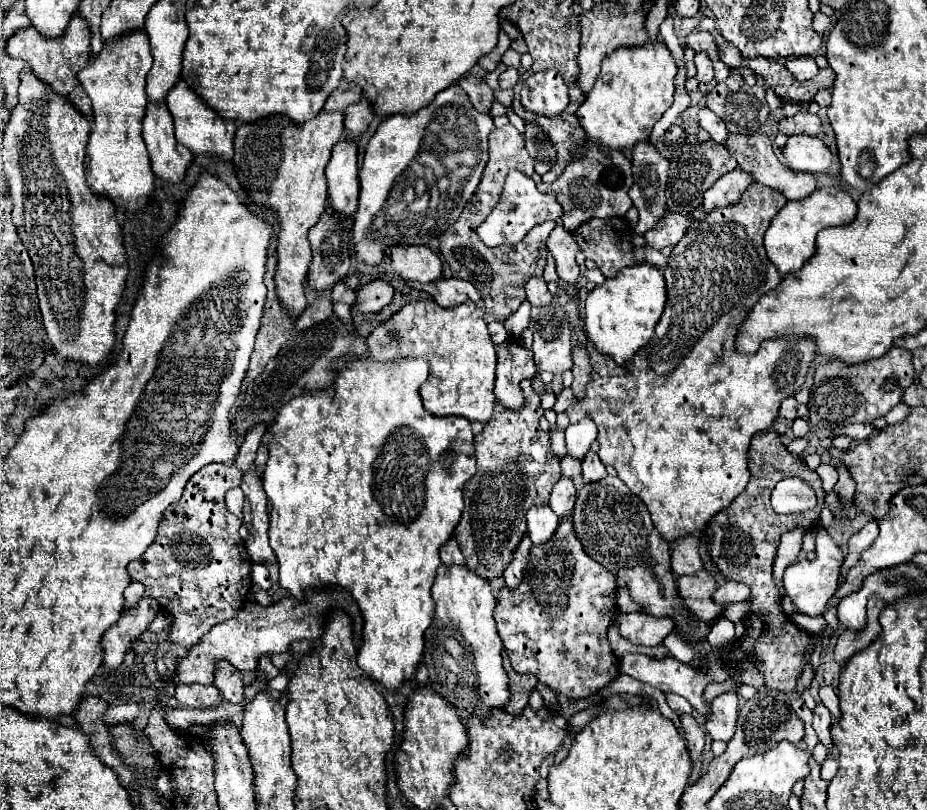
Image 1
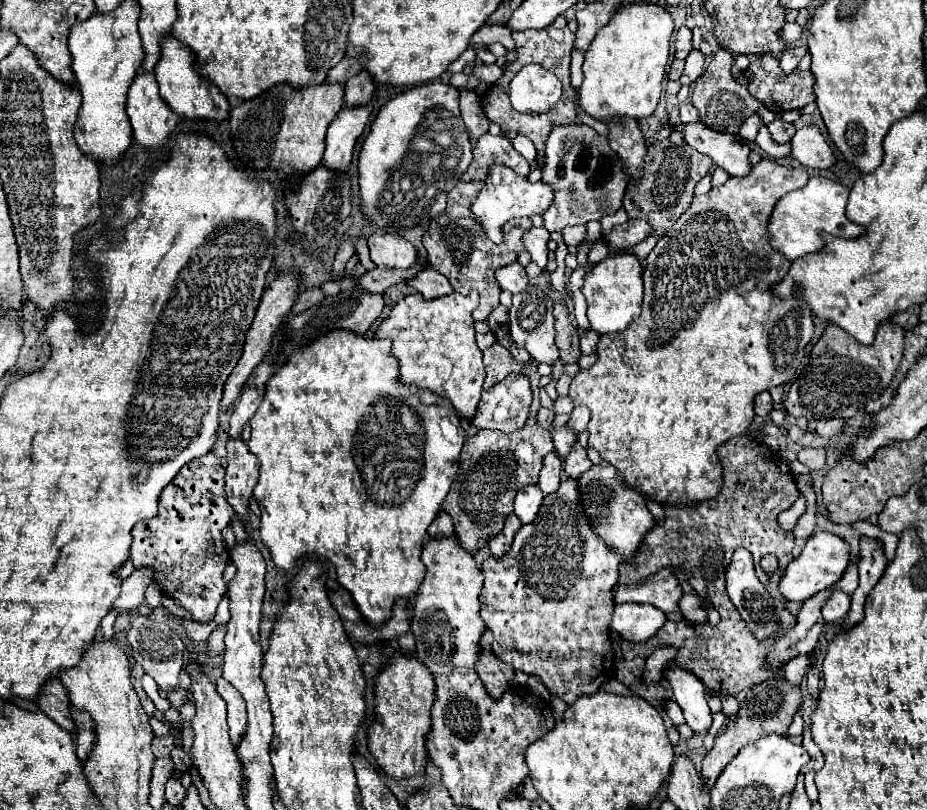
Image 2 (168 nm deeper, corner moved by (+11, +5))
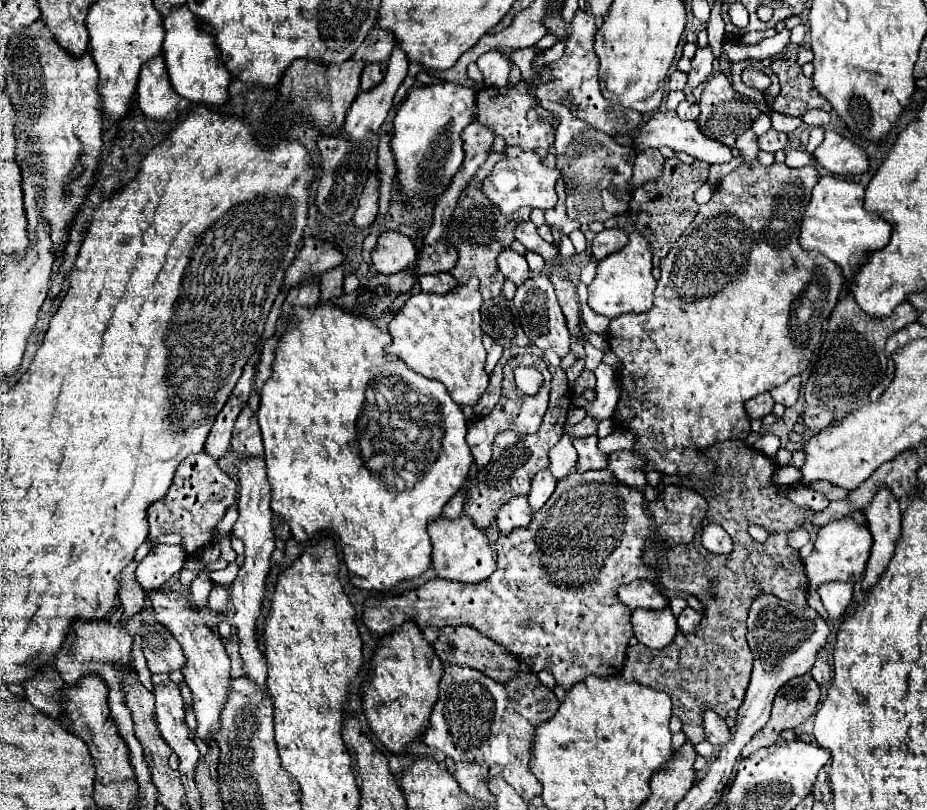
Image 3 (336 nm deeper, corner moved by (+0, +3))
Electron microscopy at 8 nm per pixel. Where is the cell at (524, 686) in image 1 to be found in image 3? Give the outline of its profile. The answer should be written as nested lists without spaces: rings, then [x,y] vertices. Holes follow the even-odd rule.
[[[471,625],[443,627],[439,631],[439,637],[437,637],[433,647],[435,647],[435,653],[439,655],[441,661],[449,661],[449,663],[455,661],[459,665],[467,665],[471,669],[477,669],[477,671],[485,673],[487,677],[491,677],[497,683],[511,681],[515,677],[515,673],[519,671],[519,661],[515,657],[511,657],[511,653],[507,653],[501,645],[497,645],[495,641],[491,641],[487,635],[479,633]]]

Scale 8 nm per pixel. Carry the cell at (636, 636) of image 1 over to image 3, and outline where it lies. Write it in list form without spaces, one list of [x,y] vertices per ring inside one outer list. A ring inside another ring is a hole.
[[[635,609],[631,615],[631,625],[639,643],[647,645],[649,649],[663,649],[679,631],[671,609]]]

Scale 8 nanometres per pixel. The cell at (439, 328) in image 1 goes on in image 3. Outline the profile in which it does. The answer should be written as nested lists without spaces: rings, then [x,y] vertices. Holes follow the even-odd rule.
[[[471,277],[467,285],[457,285],[447,295],[413,295],[389,323],[389,335],[393,337],[389,353],[405,361],[415,373],[441,381],[461,407],[473,407],[489,385],[485,349],[481,345],[481,305],[479,279]]]

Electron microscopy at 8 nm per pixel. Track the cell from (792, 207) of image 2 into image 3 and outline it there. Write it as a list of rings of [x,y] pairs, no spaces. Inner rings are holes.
[[[825,175],[813,187],[811,201],[801,221],[799,245],[805,251],[817,251],[835,261],[847,277],[851,277],[855,269],[865,263],[867,251],[877,251],[885,247],[891,237],[889,223],[883,221],[879,215],[867,213],[863,209],[863,195],[865,187],[861,183],[847,181],[835,175]]]

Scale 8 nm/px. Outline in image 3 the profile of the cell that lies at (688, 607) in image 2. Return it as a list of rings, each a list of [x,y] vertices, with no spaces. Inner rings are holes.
[[[687,607],[687,609],[679,615],[677,624],[683,633],[689,633],[689,631],[693,631],[693,629],[701,623],[701,619],[703,619],[703,615],[701,615],[699,611],[695,611],[695,609]]]

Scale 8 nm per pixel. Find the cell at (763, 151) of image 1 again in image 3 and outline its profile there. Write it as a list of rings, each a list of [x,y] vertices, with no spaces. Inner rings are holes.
[[[661,111],[657,113],[653,119],[649,119],[647,123],[643,123],[637,131],[637,137],[635,137],[635,147],[637,149],[647,149],[647,147],[671,147],[673,151],[685,151],[689,153],[691,157],[699,159],[699,161],[705,161],[709,165],[713,163],[729,163],[733,159],[733,151],[731,147],[707,137],[699,125],[695,125],[695,121],[683,121],[679,119],[679,115],[675,111]]]

